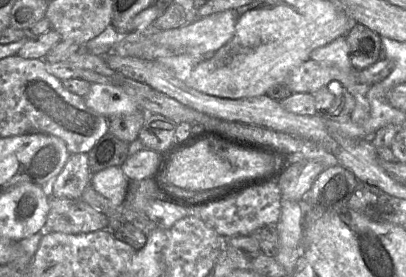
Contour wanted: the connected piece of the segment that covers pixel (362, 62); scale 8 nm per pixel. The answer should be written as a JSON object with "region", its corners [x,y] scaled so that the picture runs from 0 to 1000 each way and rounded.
{"region":[[[872,83],[850,130],[869,249],[897,253],[933,217],[938,130],[921,108],[894,87]]]}

